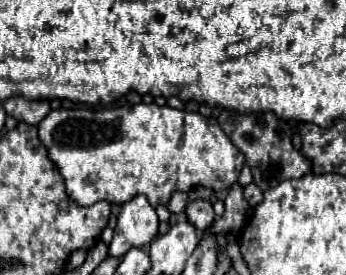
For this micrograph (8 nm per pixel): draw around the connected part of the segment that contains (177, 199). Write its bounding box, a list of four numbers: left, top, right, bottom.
[166,193,186,213]

